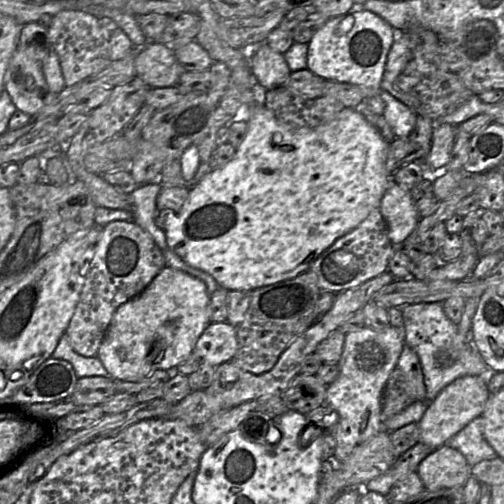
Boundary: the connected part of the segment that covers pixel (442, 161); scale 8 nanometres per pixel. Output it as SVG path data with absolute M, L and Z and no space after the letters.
M436 124L431 138L430 151L424 163L434 169L445 167L450 161L450 155L457 133L458 125Z

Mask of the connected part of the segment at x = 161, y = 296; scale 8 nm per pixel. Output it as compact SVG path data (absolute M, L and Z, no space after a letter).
M165 266L142 292L117 308L97 358L113 380L137 381L156 370L177 367L191 355L198 338L211 323L210 300L211 295L202 280L182 270Z

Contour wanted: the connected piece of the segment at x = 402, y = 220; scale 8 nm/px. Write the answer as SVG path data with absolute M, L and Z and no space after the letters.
M391 183L385 190L379 205L385 221L389 240L394 246L402 246L420 221L419 213L408 190Z

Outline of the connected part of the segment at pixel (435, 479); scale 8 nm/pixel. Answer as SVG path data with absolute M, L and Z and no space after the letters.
M444 444L426 456L416 472L424 488L435 491L441 488L463 487L471 474L470 468L458 450Z

